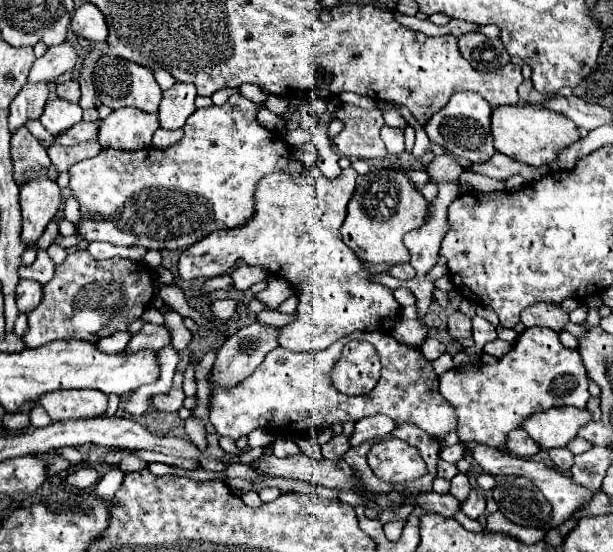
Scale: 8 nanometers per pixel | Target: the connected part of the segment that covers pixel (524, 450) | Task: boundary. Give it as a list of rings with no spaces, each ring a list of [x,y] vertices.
[[[518,428],[518,430],[512,430],[512,432],[508,434],[506,448],[508,448],[508,452],[514,454],[514,456],[530,458],[530,456],[534,456],[534,454],[540,450],[540,444],[534,442],[522,428]]]

